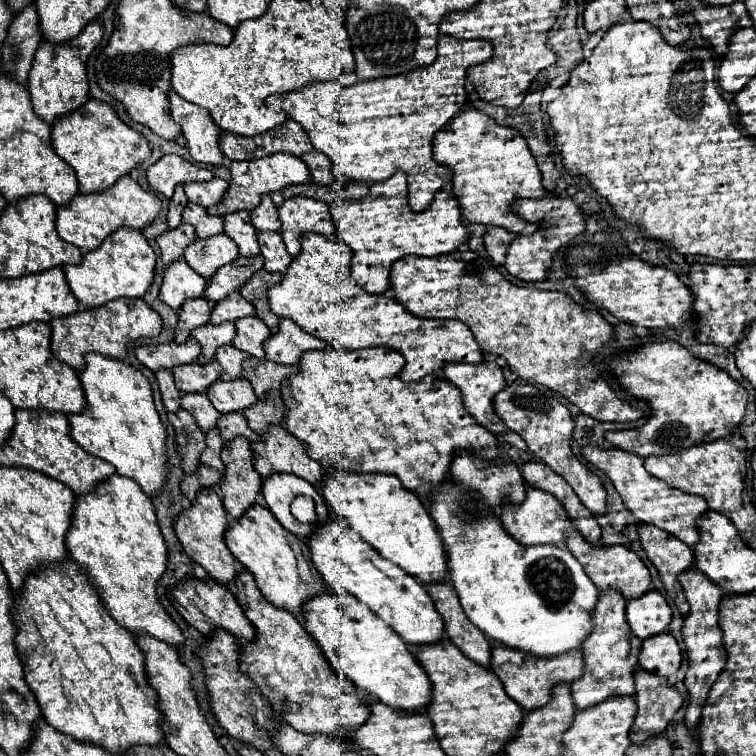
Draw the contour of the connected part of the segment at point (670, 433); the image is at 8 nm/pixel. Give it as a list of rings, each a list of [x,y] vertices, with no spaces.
[[[651,337],[645,343],[641,343],[637,349],[627,351],[613,359],[609,363],[611,373],[617,377],[619,385],[633,397],[647,401],[651,407],[651,417],[649,421],[633,431],[607,431],[605,439],[613,443],[615,447],[623,451],[637,453],[639,457],[649,457],[649,455],[669,455],[669,453],[679,453],[683,449],[689,449],[693,445],[699,445],[703,441],[715,441],[721,437],[727,437],[743,419],[745,405],[747,405],[747,391],[741,387],[737,381],[733,381],[725,371],[717,369],[715,365],[695,359],[683,345],[677,341],[671,341],[667,337]]]

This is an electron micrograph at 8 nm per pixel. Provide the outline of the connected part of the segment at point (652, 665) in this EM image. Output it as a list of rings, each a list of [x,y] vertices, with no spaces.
[[[659,633],[659,637],[647,637],[641,645],[639,665],[655,675],[675,675],[681,665],[681,649],[671,633]]]

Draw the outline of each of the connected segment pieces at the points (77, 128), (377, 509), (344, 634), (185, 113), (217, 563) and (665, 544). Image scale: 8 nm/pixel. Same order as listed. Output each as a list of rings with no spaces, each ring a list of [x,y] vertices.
[[[89,99],[81,109],[59,117],[51,127],[51,141],[55,153],[75,169],[81,193],[99,193],[109,189],[121,175],[131,173],[137,163],[151,155],[147,139],[125,125],[113,107],[99,99]]]
[[[333,469],[323,481],[321,493],[329,507],[345,517],[349,525],[383,557],[399,565],[421,583],[443,581],[447,577],[447,557],[441,537],[429,517],[423,501],[405,489],[393,475],[383,473],[349,473],[345,469]]]
[[[325,591],[305,601],[301,609],[303,627],[315,639],[325,659],[331,663],[338,676],[353,681],[357,689],[375,695],[381,703],[393,709],[423,711],[431,699],[431,683],[423,667],[417,663],[409,645],[367,605],[353,595],[337,595]]]
[[[169,91],[169,109],[175,123],[181,125],[193,161],[203,165],[223,165],[223,153],[219,149],[221,129],[213,123],[209,111],[185,101],[175,91]]]
[[[203,487],[197,491],[197,499],[195,503],[181,511],[173,523],[173,529],[177,533],[177,539],[181,541],[185,553],[195,561],[199,563],[207,573],[209,577],[213,577],[215,581],[219,581],[221,585],[227,585],[235,579],[237,575],[237,563],[235,563],[235,557],[231,555],[231,551],[227,549],[225,545],[225,531],[229,527],[229,521],[227,521],[227,513],[223,509],[223,503],[217,495],[215,489],[211,487]]]
[[[639,523],[637,531],[639,531],[641,547],[645,549],[649,561],[657,567],[659,577],[665,585],[665,591],[675,601],[681,615],[687,615],[689,603],[685,599],[683,587],[677,581],[677,575],[693,565],[693,551],[683,541],[679,541],[677,537],[671,537],[669,533],[657,527]]]

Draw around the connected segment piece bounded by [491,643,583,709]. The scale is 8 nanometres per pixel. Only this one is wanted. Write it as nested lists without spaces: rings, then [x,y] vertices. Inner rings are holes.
[[[491,645],[491,671],[503,681],[505,691],[511,699],[515,699],[523,709],[537,709],[551,701],[551,687],[561,681],[575,681],[583,673],[583,655],[581,649],[571,649],[571,653],[563,653],[563,657],[551,657],[551,661],[539,661],[539,657],[523,657],[523,653],[515,653],[515,649],[507,649],[505,645]]]

